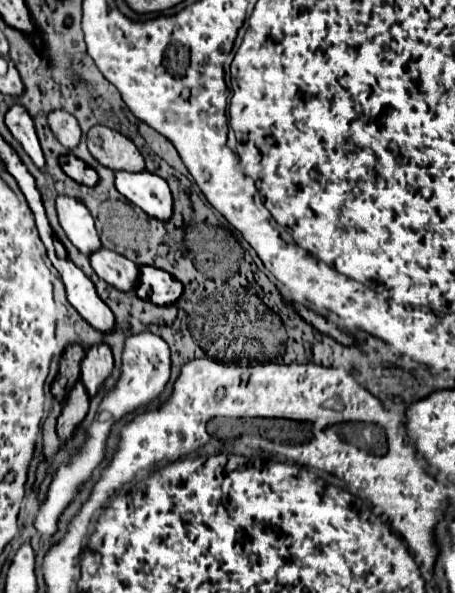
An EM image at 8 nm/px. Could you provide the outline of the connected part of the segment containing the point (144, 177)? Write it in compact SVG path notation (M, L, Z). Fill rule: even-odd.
M149 171L139 173L115 173L115 187L117 191L129 199L133 205L141 207L147 215L155 219L169 219L173 211L173 199L169 185L159 175Z

